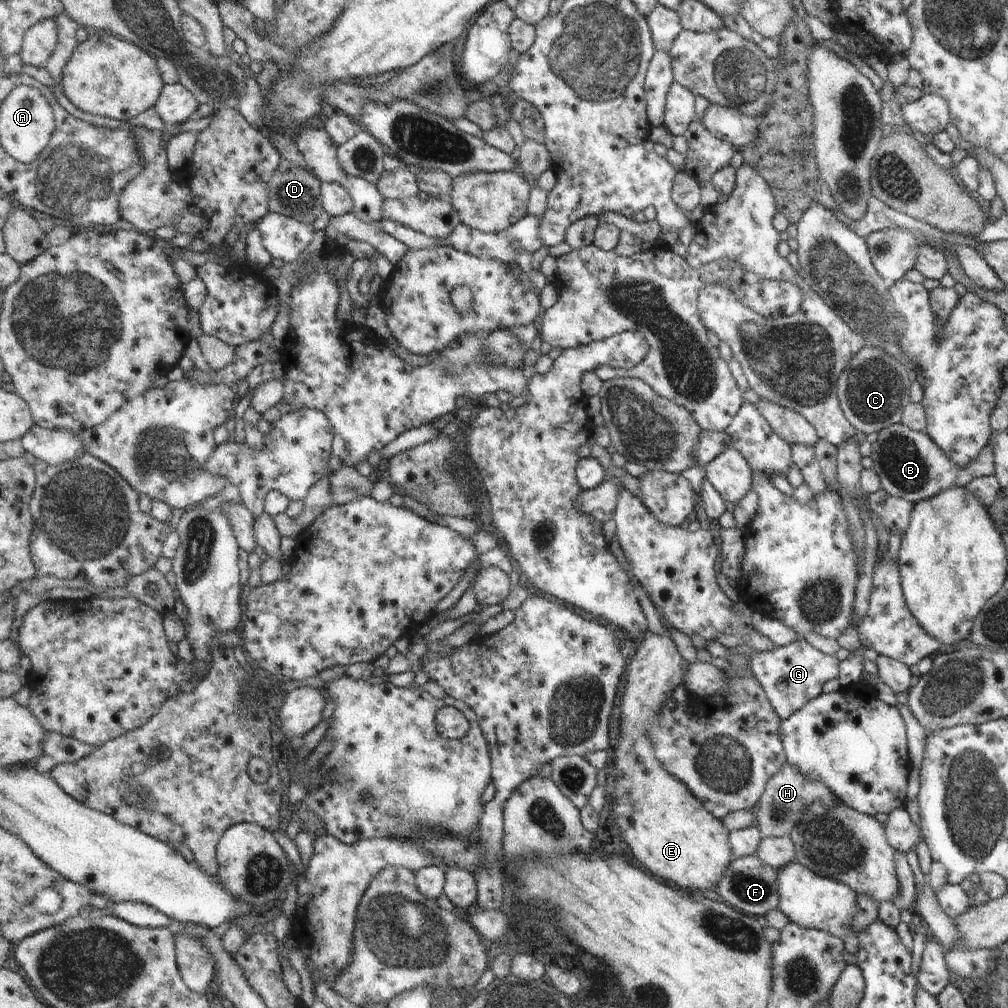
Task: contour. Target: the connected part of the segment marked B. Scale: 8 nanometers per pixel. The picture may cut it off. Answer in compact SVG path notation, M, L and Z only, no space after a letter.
M901 423L891 424L877 432L877 440L872 443L872 452L868 458L871 458L873 466L877 466L872 472L880 482L880 489L911 503L931 498L947 488L966 486L973 478L993 475L992 446L989 443L970 464L955 468L955 464L941 454L941 450L925 433L909 430Z

